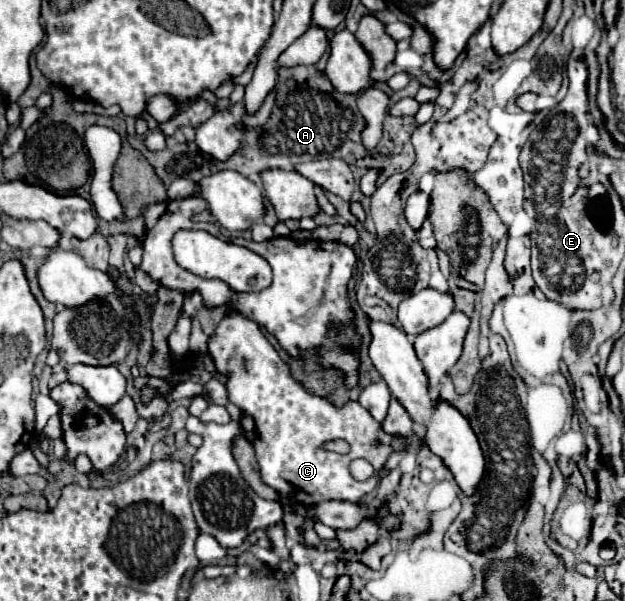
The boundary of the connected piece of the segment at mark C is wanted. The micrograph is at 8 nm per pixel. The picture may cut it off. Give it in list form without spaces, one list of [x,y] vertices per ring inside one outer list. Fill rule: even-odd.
[[[235,310],[209,336],[207,352],[217,364],[219,374],[227,378],[229,400],[243,412],[241,430],[255,450],[263,484],[305,508],[325,500],[359,502],[377,488],[385,462],[393,452],[391,440],[395,436],[383,432],[381,424],[359,402],[347,402],[339,408],[327,398],[311,394],[291,376],[289,364],[281,360],[261,328]],[[335,438],[349,442],[347,454],[321,450],[323,442]],[[355,458],[365,458],[373,464],[375,474],[369,480],[357,482],[351,476],[349,464]]]

